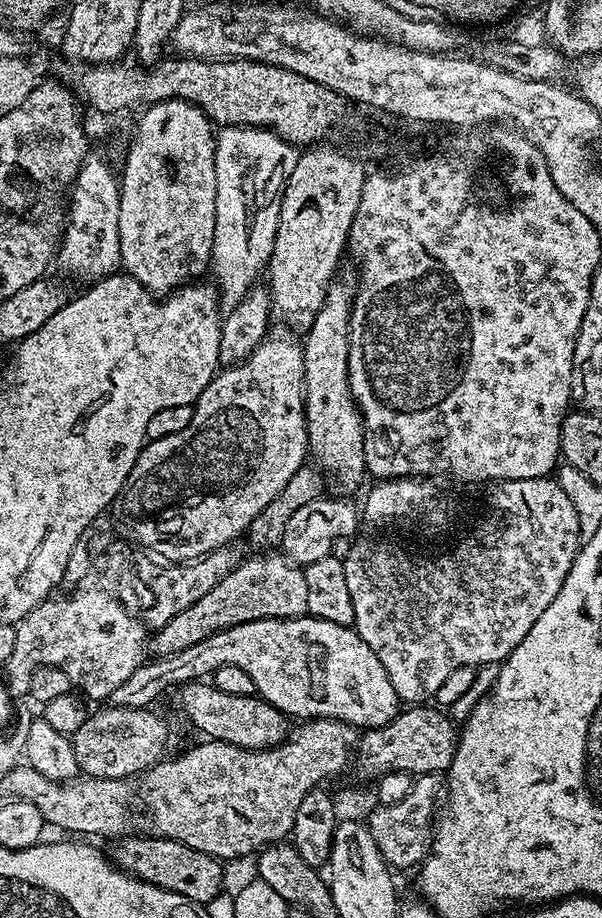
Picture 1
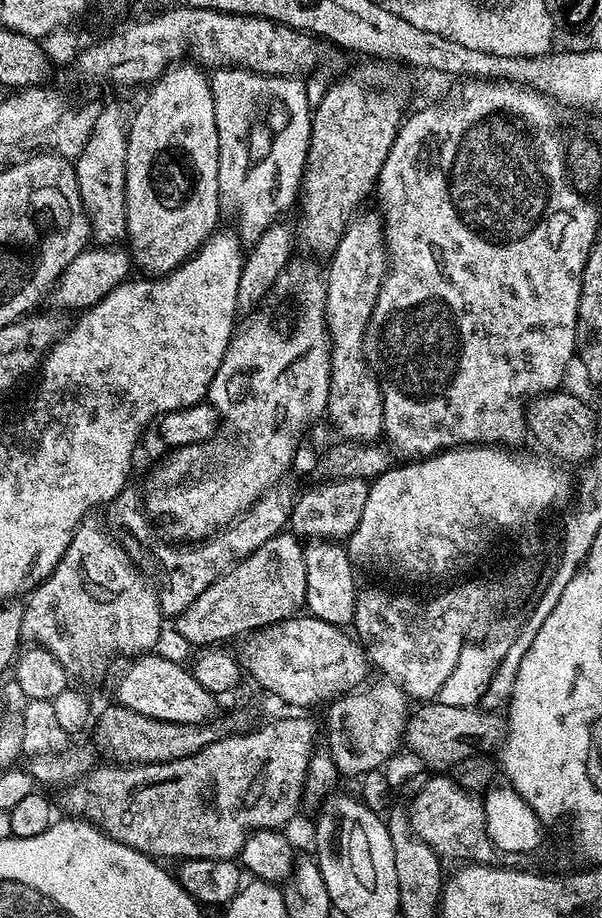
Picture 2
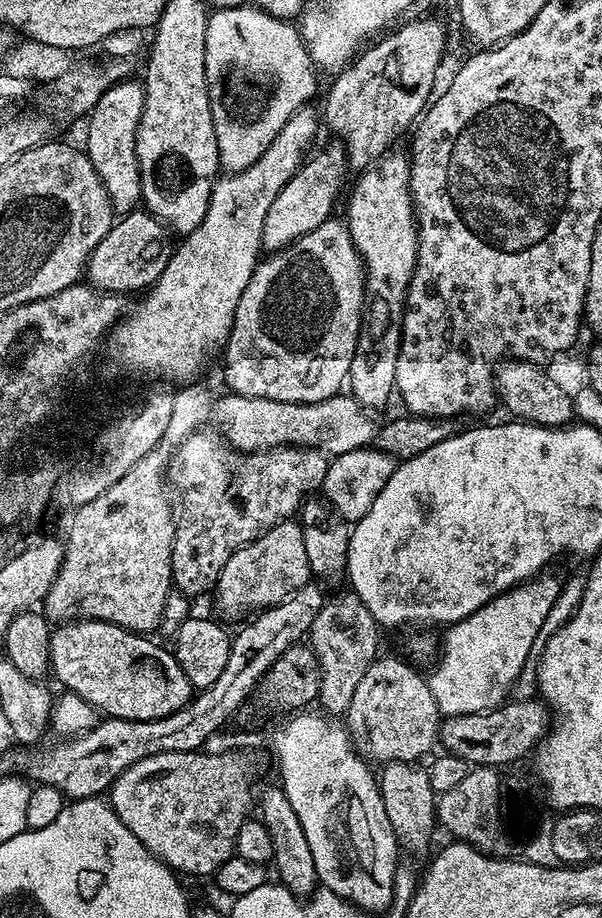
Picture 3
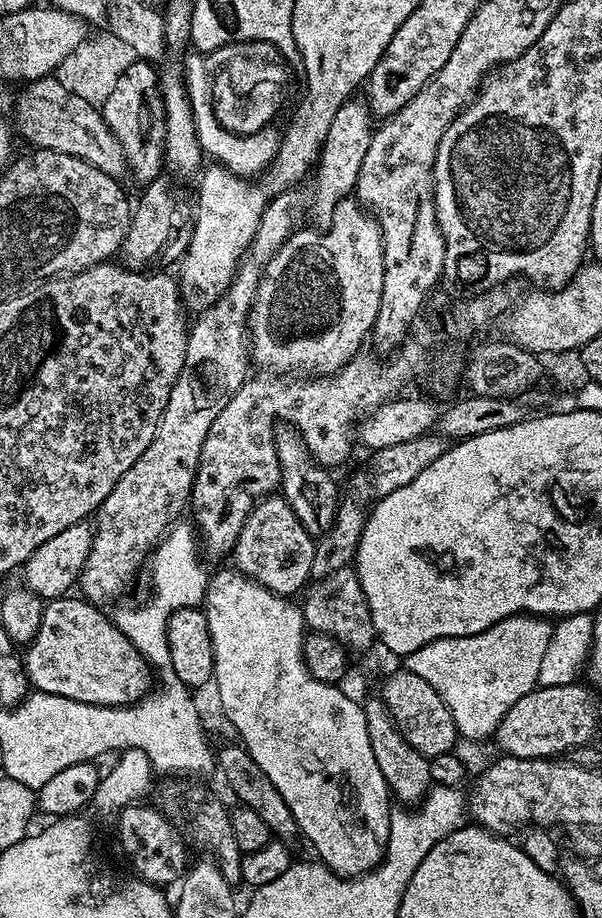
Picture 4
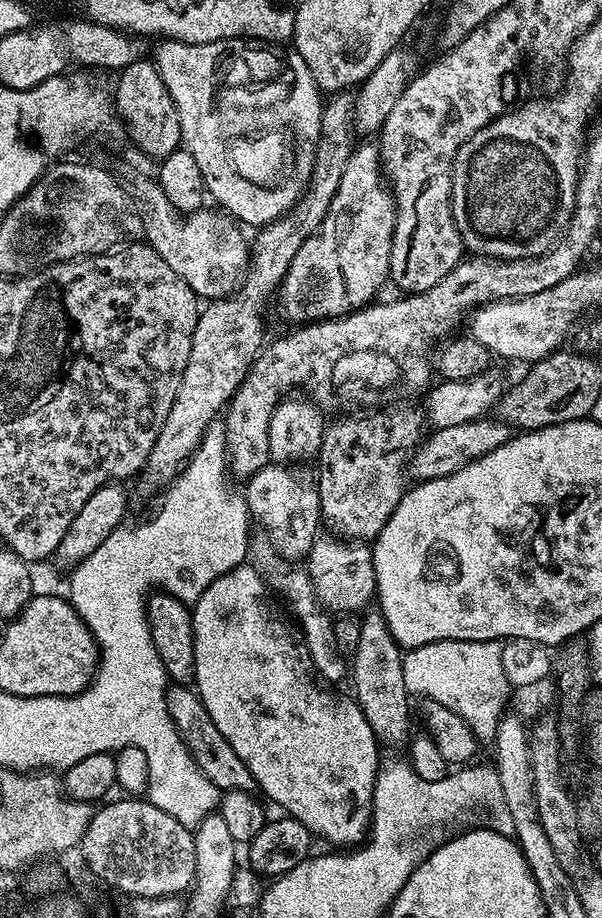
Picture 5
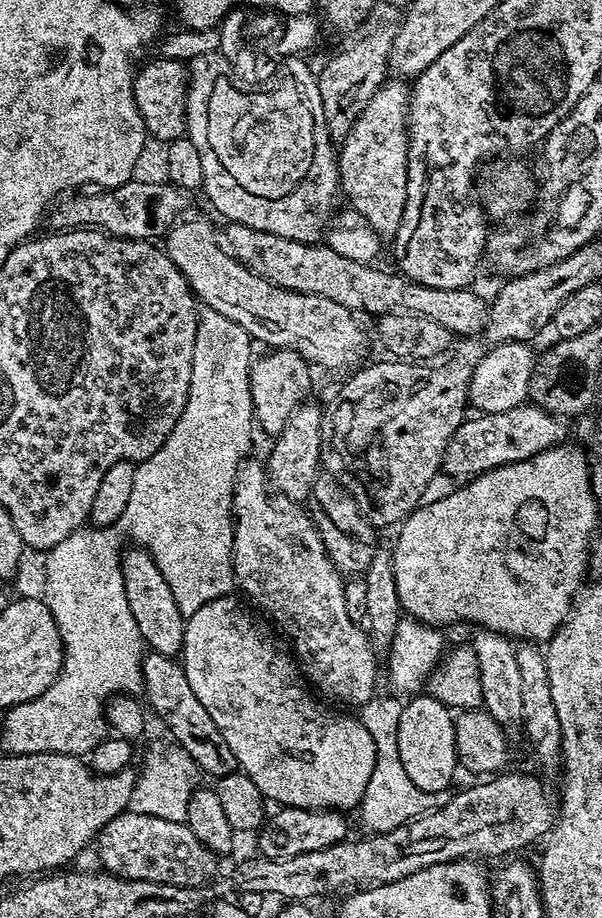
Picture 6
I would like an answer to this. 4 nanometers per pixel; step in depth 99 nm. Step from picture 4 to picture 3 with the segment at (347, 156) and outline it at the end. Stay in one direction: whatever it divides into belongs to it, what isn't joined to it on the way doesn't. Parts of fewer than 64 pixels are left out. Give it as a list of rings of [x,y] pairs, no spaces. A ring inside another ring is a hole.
[[[336,142],[314,156],[305,159],[294,178],[290,178],[290,182],[282,186],[274,202],[270,202],[270,210],[266,210],[266,222],[262,222],[260,242],[265,253],[281,252],[298,238],[310,234],[310,230],[318,230],[318,226],[322,226],[322,222],[333,215],[332,207],[336,204],[336,195],[344,184],[344,171],[349,171],[350,168],[348,158],[343,147]]]

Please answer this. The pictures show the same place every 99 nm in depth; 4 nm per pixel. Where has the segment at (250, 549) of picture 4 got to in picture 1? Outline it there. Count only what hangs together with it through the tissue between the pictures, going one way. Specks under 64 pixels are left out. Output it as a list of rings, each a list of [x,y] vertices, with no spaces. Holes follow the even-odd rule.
[[[260,552],[252,555],[244,559],[233,572],[226,574],[226,578],[222,578],[218,582],[218,586],[214,586],[214,590],[210,590],[210,594],[198,598],[198,602],[194,602],[194,606],[190,606],[190,610],[182,610],[182,614],[170,618],[170,622],[166,622],[166,626],[155,629],[153,636],[156,637],[153,640],[151,637],[150,648],[151,651],[153,648],[157,652],[155,654],[157,657],[172,656],[175,652],[182,651],[183,648],[194,646],[194,642],[202,642],[202,638],[206,638],[210,634],[220,632],[223,628],[238,626],[242,622],[254,622],[266,618],[285,620],[291,616],[303,616],[307,613],[304,568],[292,563],[287,556],[278,552]]]

